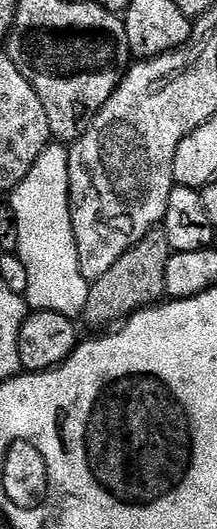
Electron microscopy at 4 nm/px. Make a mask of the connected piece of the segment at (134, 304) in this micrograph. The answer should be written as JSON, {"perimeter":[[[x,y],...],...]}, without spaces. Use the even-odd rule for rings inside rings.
{"perimeter":[[[161,229],[151,231],[137,241],[105,273],[105,277],[94,280],[89,289],[89,301],[85,301],[81,319],[91,327],[111,329],[143,311],[154,307],[167,294],[167,266],[173,252],[167,235]],[[115,323],[115,324],[114,324]]]}

